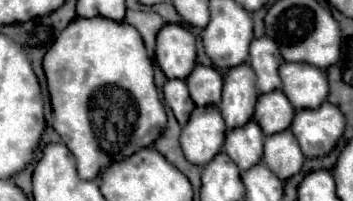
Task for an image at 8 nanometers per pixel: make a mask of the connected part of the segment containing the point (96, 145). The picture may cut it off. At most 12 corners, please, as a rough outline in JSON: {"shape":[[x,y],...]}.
{"shape":[[74,18],[50,46],[54,130],[80,178],[166,128],[134,26]]}

